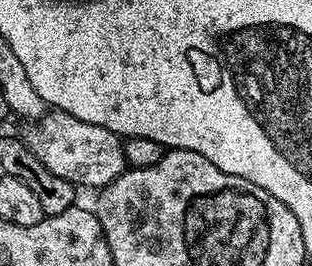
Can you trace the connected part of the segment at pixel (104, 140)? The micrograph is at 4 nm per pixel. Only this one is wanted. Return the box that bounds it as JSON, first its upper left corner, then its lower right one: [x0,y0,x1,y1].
[21,110,128,189]

